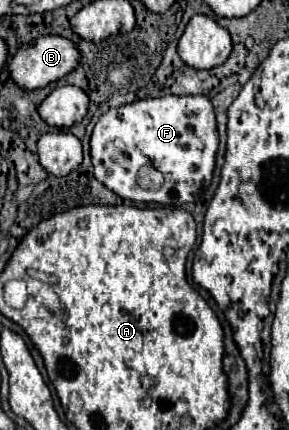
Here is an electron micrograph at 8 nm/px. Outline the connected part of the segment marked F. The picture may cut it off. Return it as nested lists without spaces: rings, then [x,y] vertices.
[[[166,95],[156,99],[142,99],[130,105],[108,109],[94,127],[90,139],[90,155],[94,165],[94,177],[110,191],[124,199],[180,205],[190,203],[202,195],[210,185],[214,173],[214,159],[218,151],[218,127],[214,107],[204,95]]]

